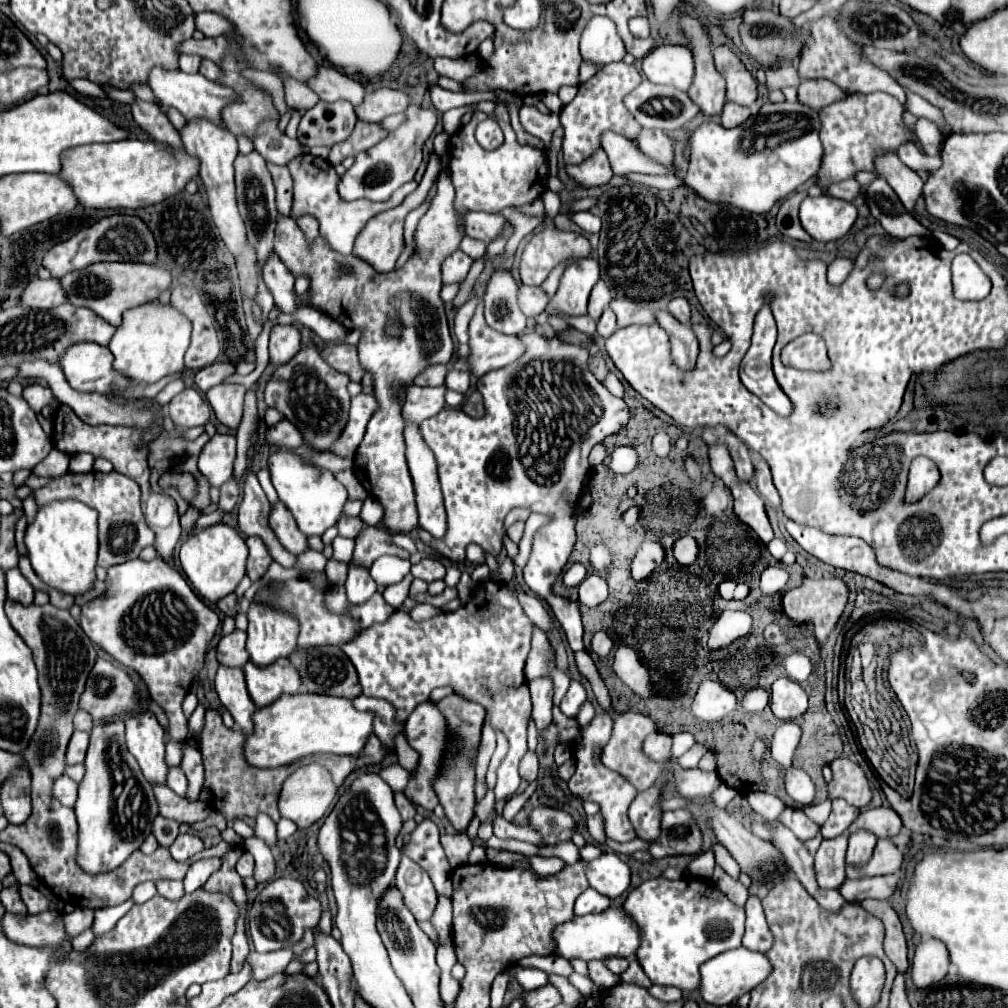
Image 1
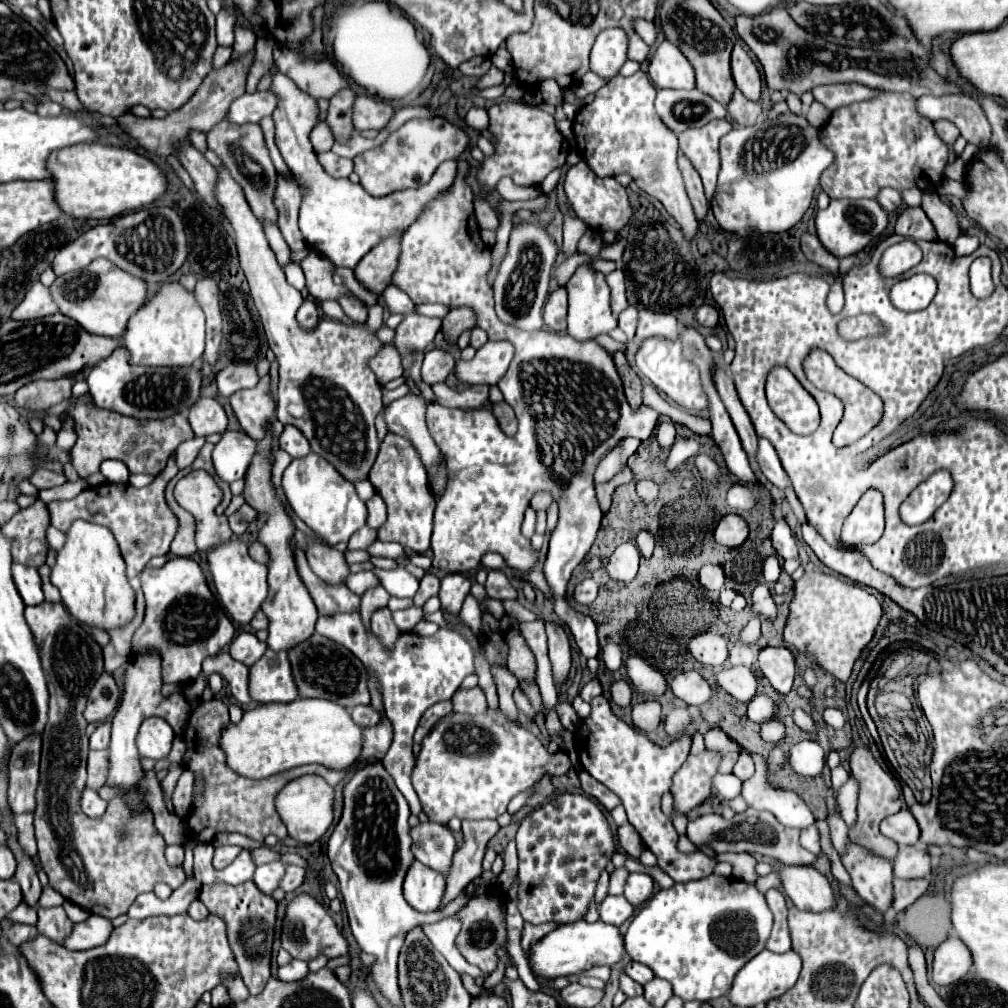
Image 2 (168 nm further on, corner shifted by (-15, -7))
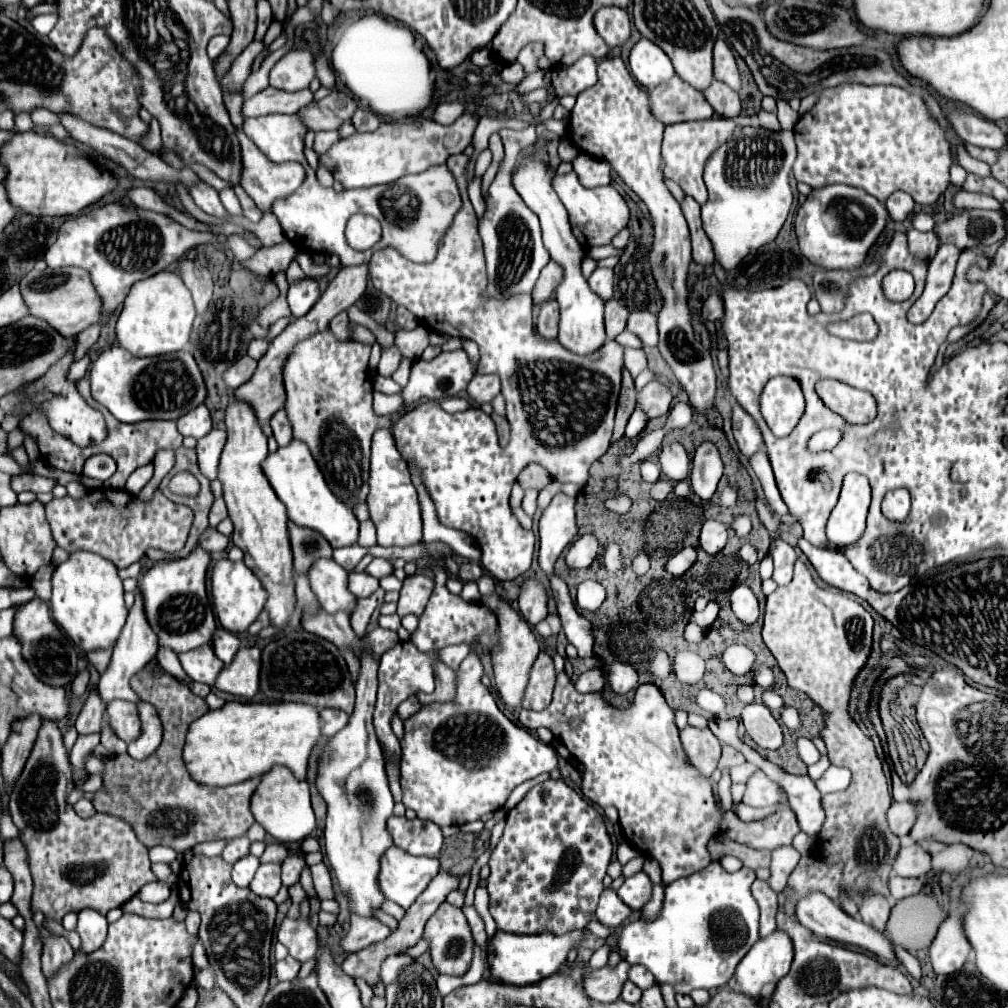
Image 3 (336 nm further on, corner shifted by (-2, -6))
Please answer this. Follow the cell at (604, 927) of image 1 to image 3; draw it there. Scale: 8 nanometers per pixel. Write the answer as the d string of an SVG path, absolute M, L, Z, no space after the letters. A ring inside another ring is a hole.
M497 931L487 941L487 963L491 965L491 977L511 985L531 985L541 981L543 977L553 975L561 963L567 961L567 953L571 947L579 947L583 933L573 931L573 935L515 935Z

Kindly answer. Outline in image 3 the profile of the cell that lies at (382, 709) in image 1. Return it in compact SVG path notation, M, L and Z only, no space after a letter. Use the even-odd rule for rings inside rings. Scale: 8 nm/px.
M321 709L319 711L319 717L323 721L323 727L321 727L321 733L323 737L331 737L335 735L339 729L343 729L349 721L349 715L345 715L343 711L339 709Z

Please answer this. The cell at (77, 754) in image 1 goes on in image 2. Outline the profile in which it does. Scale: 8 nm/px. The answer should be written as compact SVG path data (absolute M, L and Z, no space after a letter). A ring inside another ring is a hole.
M100 722L94 734L90 736L90 750L106 750L110 742L110 722Z

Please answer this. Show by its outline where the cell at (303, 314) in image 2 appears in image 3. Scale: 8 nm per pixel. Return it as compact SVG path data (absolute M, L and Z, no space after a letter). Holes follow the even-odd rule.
M303 277L295 283L291 283L289 293L287 293L287 303L291 307L291 315L303 317L315 305L319 295L321 295L319 281L313 277Z

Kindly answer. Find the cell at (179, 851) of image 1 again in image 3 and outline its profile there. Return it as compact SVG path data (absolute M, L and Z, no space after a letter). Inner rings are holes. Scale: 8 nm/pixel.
M239 837L239 839L231 839L229 843L227 843L227 847L223 849L223 859L225 861L229 861L229 863L235 863L235 861L239 861L241 857L245 857L245 855L249 855L249 845L251 845L251 841L247 839L247 837Z

